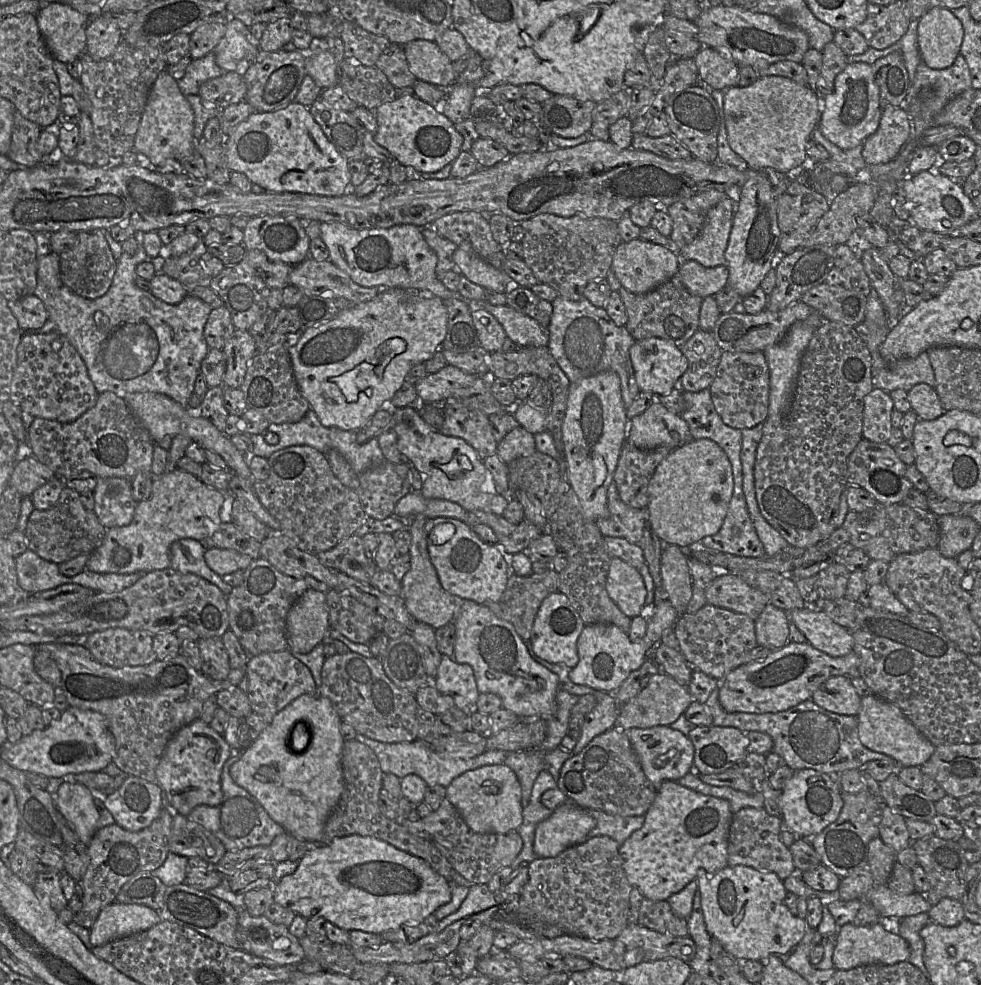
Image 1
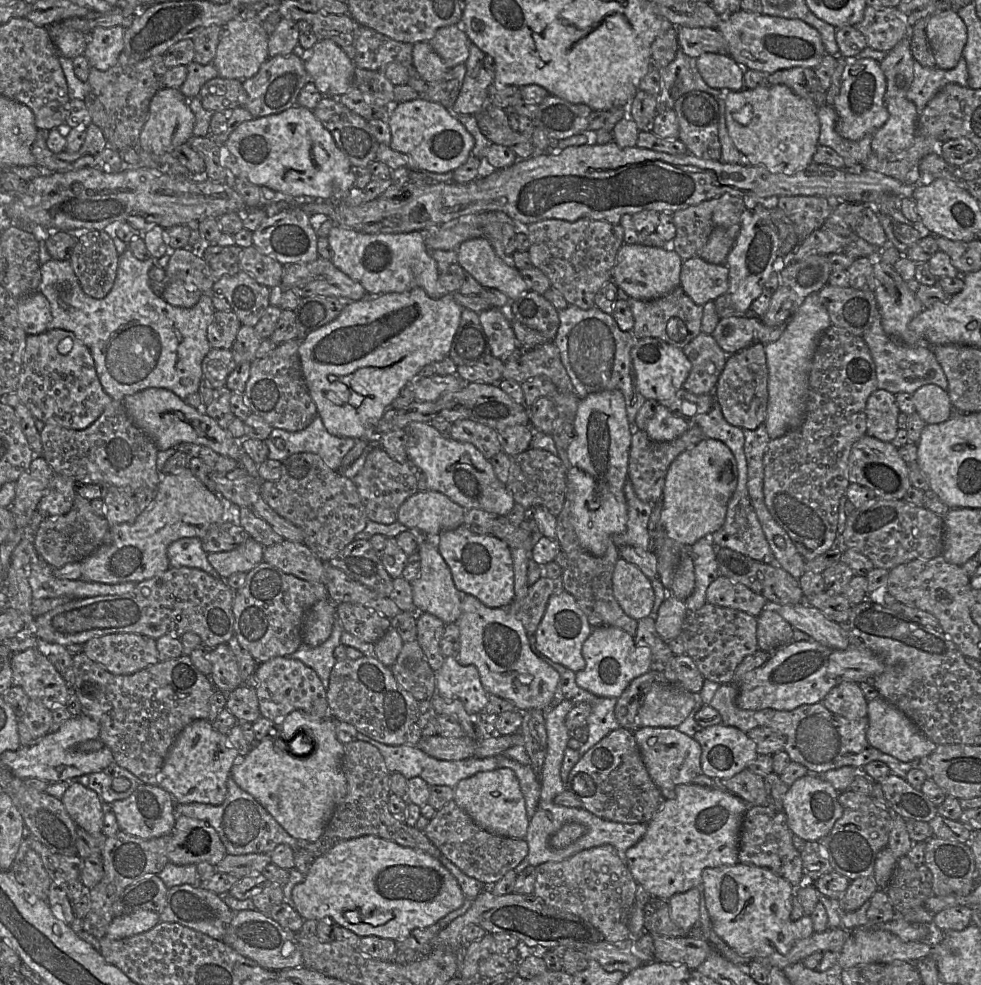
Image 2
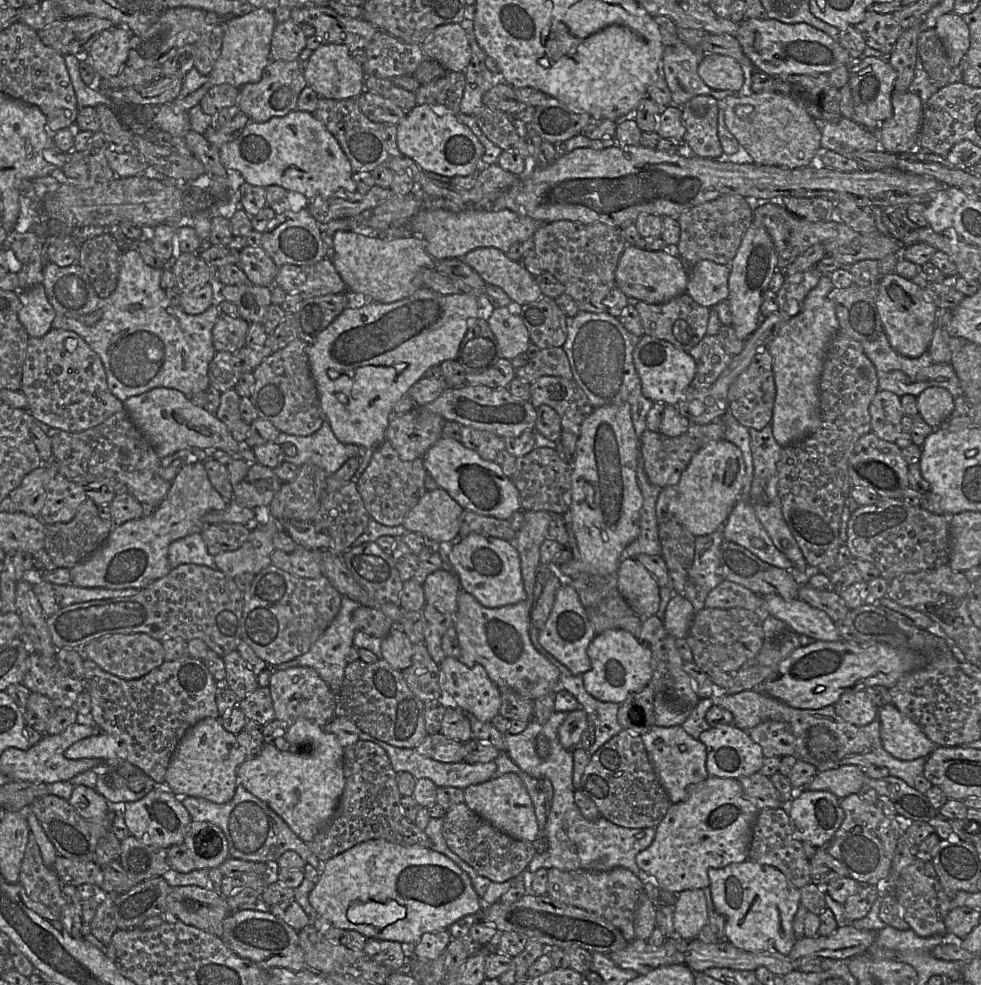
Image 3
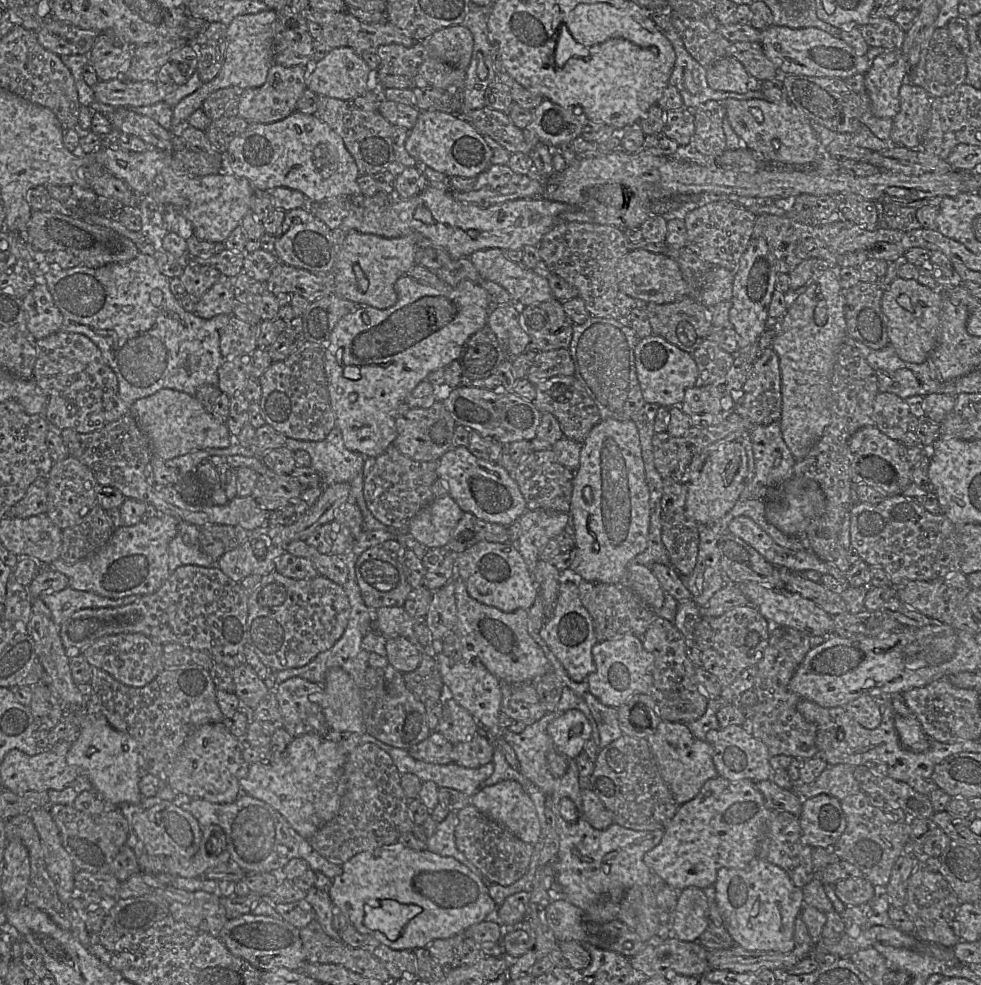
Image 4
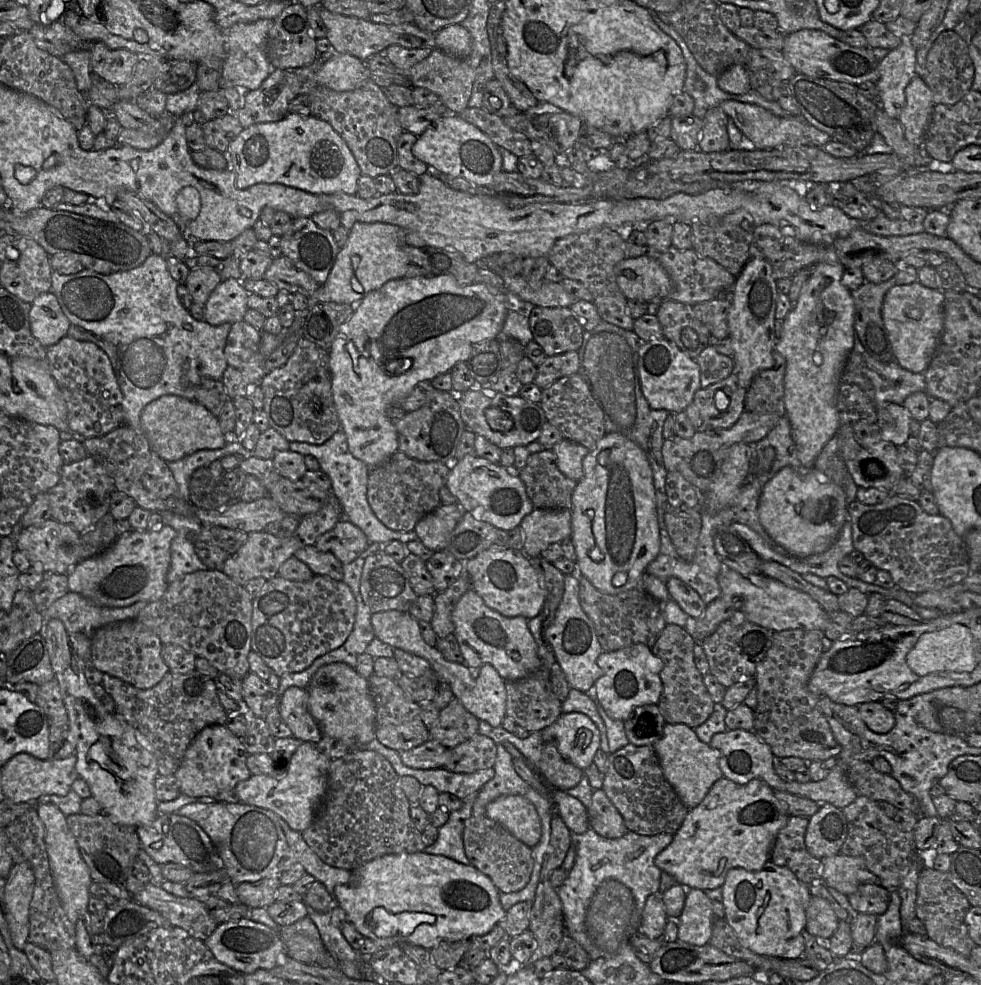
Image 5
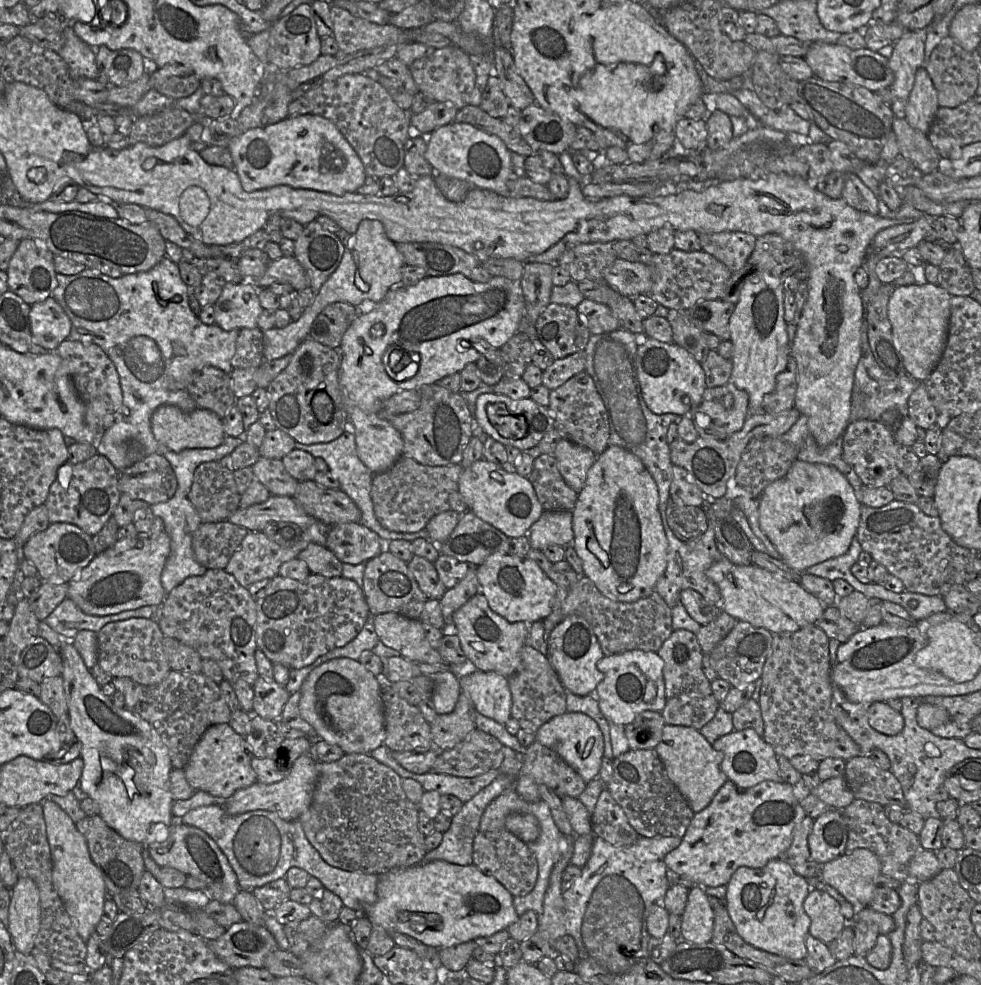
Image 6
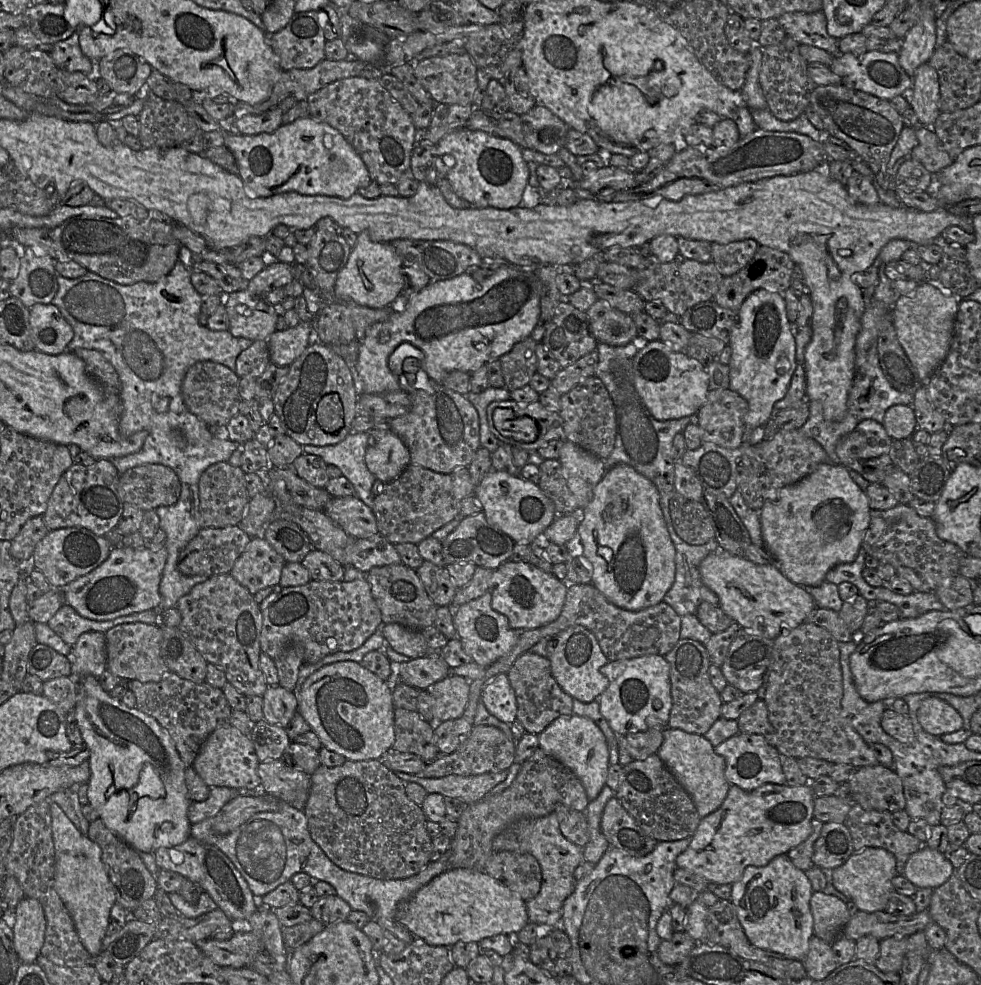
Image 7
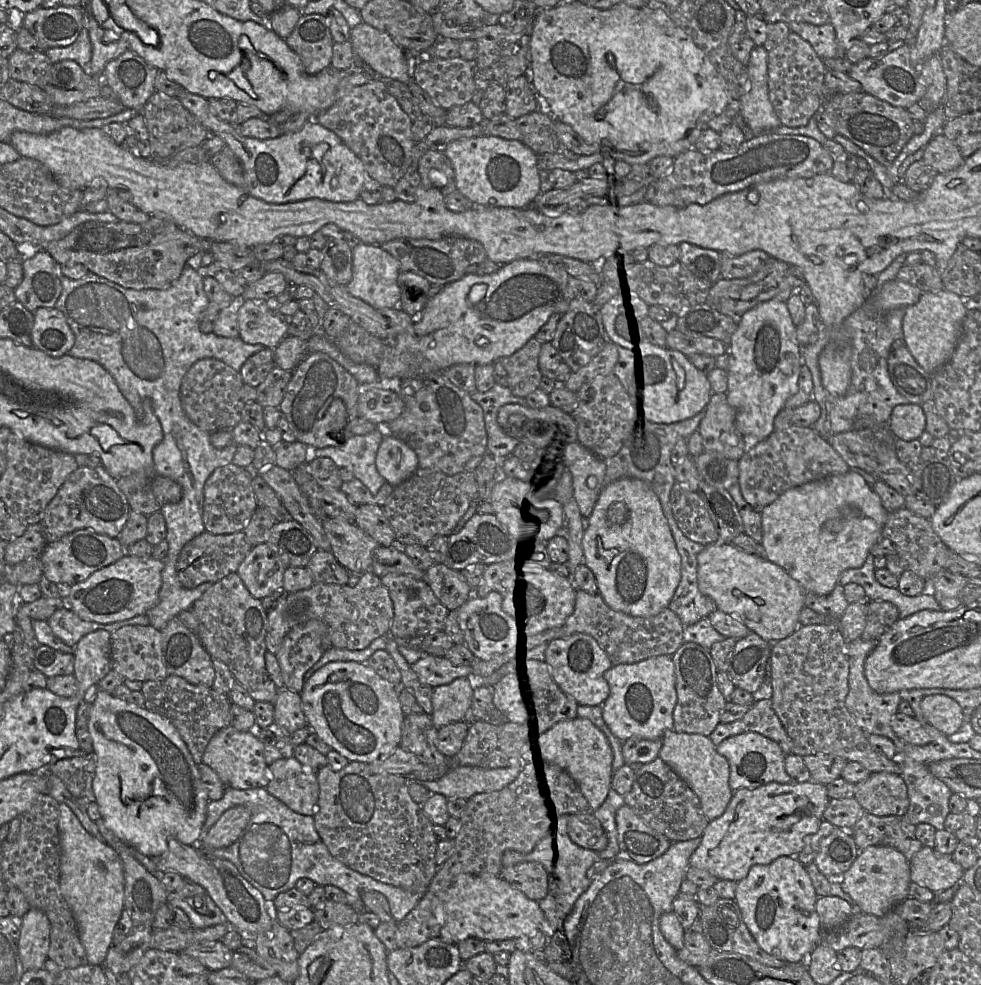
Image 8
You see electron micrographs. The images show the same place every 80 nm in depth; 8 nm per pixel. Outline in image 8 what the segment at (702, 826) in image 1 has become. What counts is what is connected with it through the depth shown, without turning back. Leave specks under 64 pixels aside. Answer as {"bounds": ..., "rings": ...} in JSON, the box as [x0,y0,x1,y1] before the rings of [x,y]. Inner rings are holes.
{"bounds":[690,781,829,882],"rings":[[[811,781],[799,784],[771,782],[756,789],[739,789],[733,793],[724,814],[707,825],[699,847],[690,857],[690,867],[705,870],[718,880],[739,882],[754,865],[769,864],[780,856],[796,857],[819,830],[829,800],[826,786]]]}

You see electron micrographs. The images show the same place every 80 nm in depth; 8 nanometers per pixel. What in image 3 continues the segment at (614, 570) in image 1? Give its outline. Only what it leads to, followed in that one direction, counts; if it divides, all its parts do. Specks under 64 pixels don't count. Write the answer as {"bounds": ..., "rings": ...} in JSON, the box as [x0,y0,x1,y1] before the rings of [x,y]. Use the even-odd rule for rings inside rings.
{"bounds":[617,557,660,619],"rings":[[[622,557],[617,571],[617,588],[641,619],[656,614],[660,602],[660,586],[637,560]]]}

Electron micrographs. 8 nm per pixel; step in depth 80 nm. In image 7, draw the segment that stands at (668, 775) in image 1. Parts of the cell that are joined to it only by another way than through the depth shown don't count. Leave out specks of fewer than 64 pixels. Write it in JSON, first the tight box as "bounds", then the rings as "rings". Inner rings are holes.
{"bounds":[657,727,730,818],"rings":[[[666,727],[657,755],[689,793],[701,818],[710,815],[722,805],[730,787],[724,774],[725,759],[715,753],[714,747],[703,735]]]}

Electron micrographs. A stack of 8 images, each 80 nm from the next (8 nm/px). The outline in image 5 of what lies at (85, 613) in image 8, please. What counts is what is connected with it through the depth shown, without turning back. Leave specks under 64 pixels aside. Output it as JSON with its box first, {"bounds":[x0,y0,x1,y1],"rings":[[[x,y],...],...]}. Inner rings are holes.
{"bounds":[66,525,175,608],"rings":[[[168,525],[156,530],[131,530],[118,536],[103,554],[81,560],[69,571],[66,575],[69,591],[104,608],[124,608],[138,602],[159,600],[168,587],[170,547],[175,536],[175,530]]]}

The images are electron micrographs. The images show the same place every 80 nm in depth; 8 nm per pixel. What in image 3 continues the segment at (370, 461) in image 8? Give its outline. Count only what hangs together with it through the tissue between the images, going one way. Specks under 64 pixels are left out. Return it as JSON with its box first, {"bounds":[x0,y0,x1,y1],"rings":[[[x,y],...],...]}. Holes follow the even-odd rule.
{"bounds":[275,420,373,475],"rings":[[[327,420],[324,421],[318,431],[309,436],[295,436],[280,432],[275,443],[280,445],[284,443],[290,443],[296,447],[297,454],[295,456],[285,455],[285,462],[292,463],[297,466],[301,466],[305,463],[312,463],[322,468],[329,475],[333,475],[334,473],[336,473],[348,459],[361,456],[359,467],[355,473],[356,475],[363,464],[363,457],[365,457],[365,454],[368,453],[369,450],[373,450],[363,449],[360,446],[354,444],[341,443],[334,435]]]}

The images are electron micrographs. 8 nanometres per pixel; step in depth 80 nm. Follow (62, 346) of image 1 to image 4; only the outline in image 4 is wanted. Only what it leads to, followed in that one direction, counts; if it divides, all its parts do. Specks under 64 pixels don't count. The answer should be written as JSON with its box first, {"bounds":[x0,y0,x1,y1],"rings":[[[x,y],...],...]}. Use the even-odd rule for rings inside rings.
{"bounds":[32,331,129,433],"rings":[[[58,331],[36,340],[36,349],[32,379],[47,398],[44,417],[50,424],[60,430],[73,429],[79,433],[91,433],[129,413],[129,407],[119,396],[115,373],[106,363],[99,348],[87,336]]]}

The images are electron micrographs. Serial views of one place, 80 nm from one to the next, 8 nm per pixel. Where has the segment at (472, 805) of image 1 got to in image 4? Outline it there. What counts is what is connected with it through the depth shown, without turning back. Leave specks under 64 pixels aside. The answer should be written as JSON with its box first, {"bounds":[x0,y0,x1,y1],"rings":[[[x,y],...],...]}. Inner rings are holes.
{"bounds":[471,780,541,845],"rings":[[[513,780],[501,781],[478,789],[471,797],[471,805],[491,820],[500,824],[519,840],[535,845],[540,839],[541,828],[536,808],[522,786]]]}

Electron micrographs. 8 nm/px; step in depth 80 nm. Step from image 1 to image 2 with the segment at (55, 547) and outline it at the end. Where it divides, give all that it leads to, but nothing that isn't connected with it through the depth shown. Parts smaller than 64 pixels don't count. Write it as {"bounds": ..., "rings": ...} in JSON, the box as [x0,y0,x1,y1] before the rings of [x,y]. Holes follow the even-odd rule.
{"bounds":[32,494,111,569],"rings":[[[76,494],[71,510],[61,516],[42,518],[32,542],[39,557],[53,569],[66,564],[82,562],[92,555],[106,541],[111,526],[104,517],[97,516],[90,500]]]}

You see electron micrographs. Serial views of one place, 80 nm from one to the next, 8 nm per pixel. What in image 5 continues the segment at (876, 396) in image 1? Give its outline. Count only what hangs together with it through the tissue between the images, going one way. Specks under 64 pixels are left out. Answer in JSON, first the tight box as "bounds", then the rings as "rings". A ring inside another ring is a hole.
{"bounds":[876,403,913,447],"rings":[[[887,403],[877,407],[876,423],[882,436],[896,447],[905,445],[910,434],[910,423],[913,419],[910,411],[901,404]]]}

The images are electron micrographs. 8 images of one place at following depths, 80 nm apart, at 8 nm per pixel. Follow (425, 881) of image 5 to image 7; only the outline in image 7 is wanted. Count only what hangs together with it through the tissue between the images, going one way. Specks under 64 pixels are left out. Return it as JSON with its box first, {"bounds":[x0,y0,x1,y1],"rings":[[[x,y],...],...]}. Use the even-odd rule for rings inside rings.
{"bounds":[397,869,529,948],"rings":[[[451,869],[420,888],[401,907],[397,922],[404,925],[414,937],[423,939],[431,946],[450,948],[458,941],[478,943],[484,938],[498,934],[506,934],[511,941],[517,941],[516,933],[529,922],[529,917],[525,901],[497,879],[478,869]]]}

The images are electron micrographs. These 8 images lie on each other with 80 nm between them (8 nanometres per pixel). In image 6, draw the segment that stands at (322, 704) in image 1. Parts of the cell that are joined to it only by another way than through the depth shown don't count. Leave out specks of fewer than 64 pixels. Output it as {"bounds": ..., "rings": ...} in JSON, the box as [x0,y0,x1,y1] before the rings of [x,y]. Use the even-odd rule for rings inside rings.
{"bounds":[224,754,318,821],"rings":[[[311,754],[301,755],[293,763],[289,775],[282,781],[273,784],[263,784],[257,781],[253,785],[234,793],[232,797],[224,801],[226,813],[230,816],[237,816],[250,811],[266,810],[276,813],[286,821],[299,819],[312,801],[318,776],[317,763]]]}

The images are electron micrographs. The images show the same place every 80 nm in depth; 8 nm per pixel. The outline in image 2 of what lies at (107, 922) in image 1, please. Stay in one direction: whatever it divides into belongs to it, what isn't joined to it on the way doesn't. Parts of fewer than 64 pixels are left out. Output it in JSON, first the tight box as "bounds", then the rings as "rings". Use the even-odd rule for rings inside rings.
{"bounds":[106,910,161,940],"rings":[[[140,910],[132,914],[115,917],[106,933],[106,938],[119,940],[146,932],[161,922],[159,914]]]}

